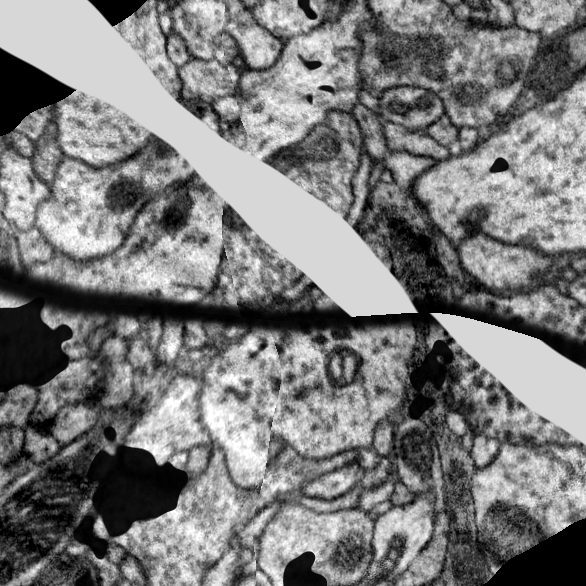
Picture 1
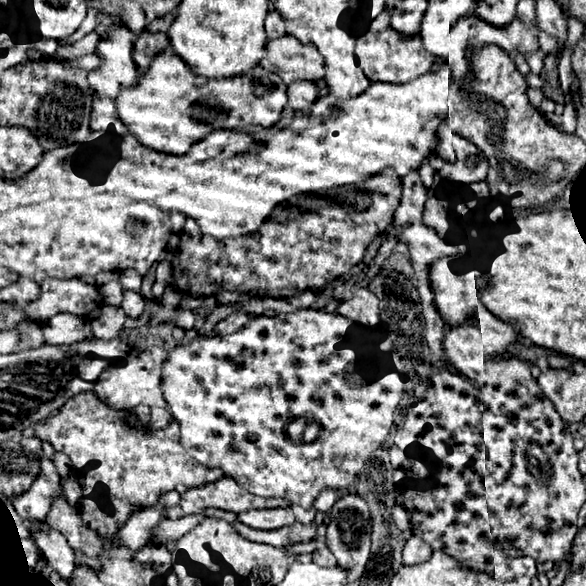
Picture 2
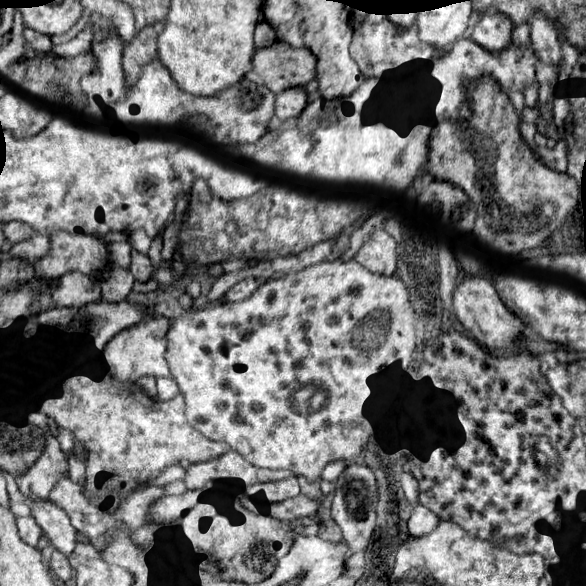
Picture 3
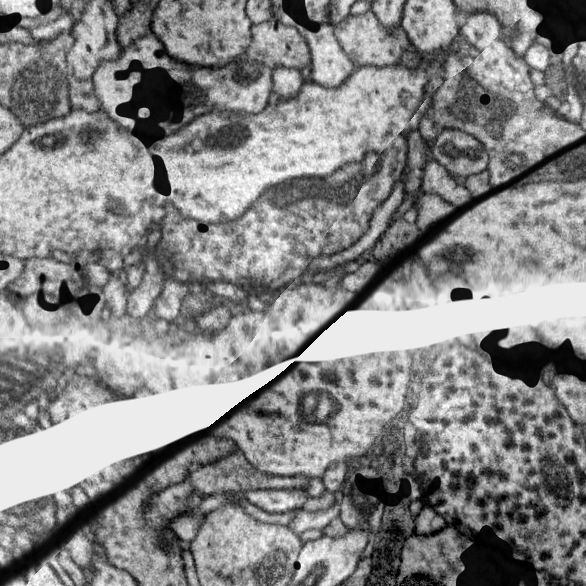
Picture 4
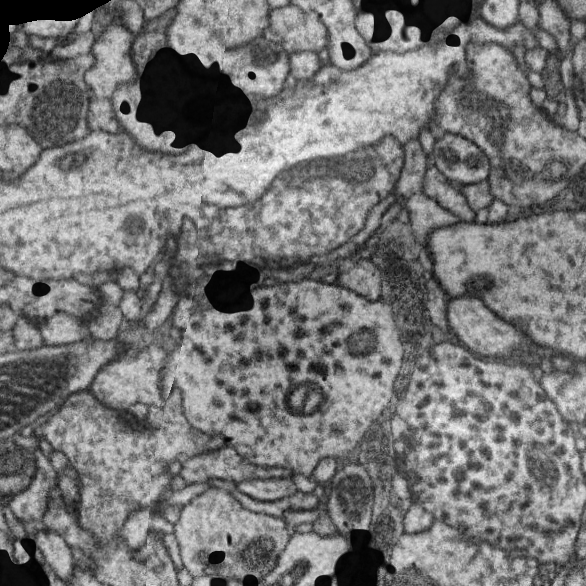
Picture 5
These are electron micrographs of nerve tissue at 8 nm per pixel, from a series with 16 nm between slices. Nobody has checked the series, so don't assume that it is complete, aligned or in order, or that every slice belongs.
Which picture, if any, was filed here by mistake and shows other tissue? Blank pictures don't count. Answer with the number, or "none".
none

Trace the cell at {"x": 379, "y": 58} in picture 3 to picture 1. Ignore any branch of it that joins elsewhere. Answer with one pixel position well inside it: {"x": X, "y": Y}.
{"x": 286, "y": 13}

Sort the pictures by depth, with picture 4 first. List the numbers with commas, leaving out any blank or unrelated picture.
4, 1, 5, 2, 3

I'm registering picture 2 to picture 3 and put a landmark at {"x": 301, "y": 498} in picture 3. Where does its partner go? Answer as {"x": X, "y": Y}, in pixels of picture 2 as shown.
{"x": 296, "y": 526}

